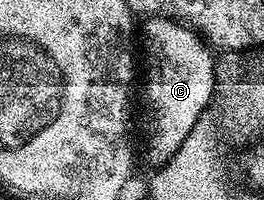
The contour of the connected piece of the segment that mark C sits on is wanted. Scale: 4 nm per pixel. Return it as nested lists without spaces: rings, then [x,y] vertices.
[[[149,16],[145,22],[145,62],[143,58],[143,78],[145,74],[145,106],[149,109],[149,139],[145,142],[145,158],[150,167],[165,166],[183,148],[183,140],[191,136],[191,128],[199,119],[206,117],[209,101],[214,101],[218,89],[218,63],[213,63],[214,51],[210,49],[198,31],[174,22],[172,18]]]

